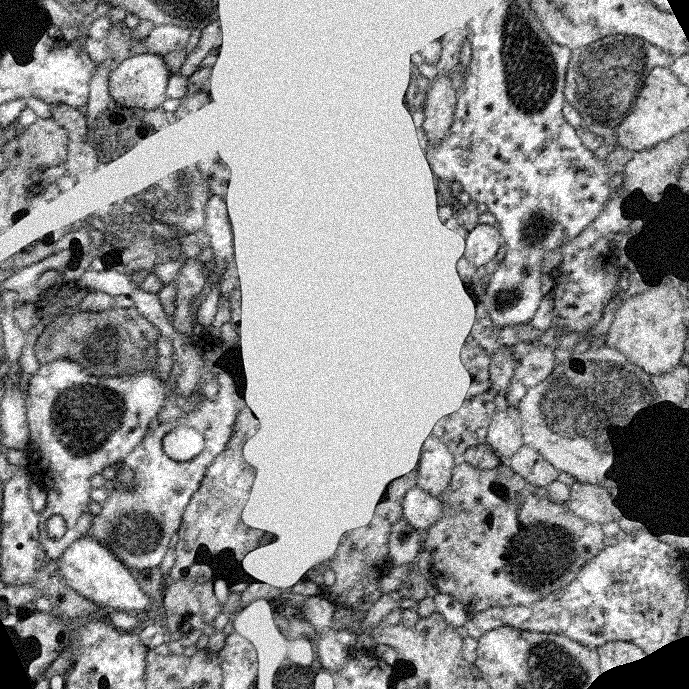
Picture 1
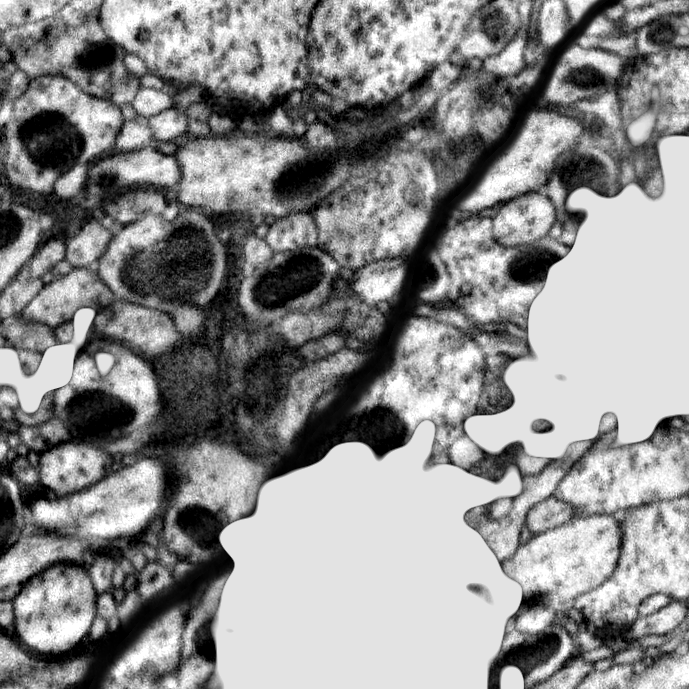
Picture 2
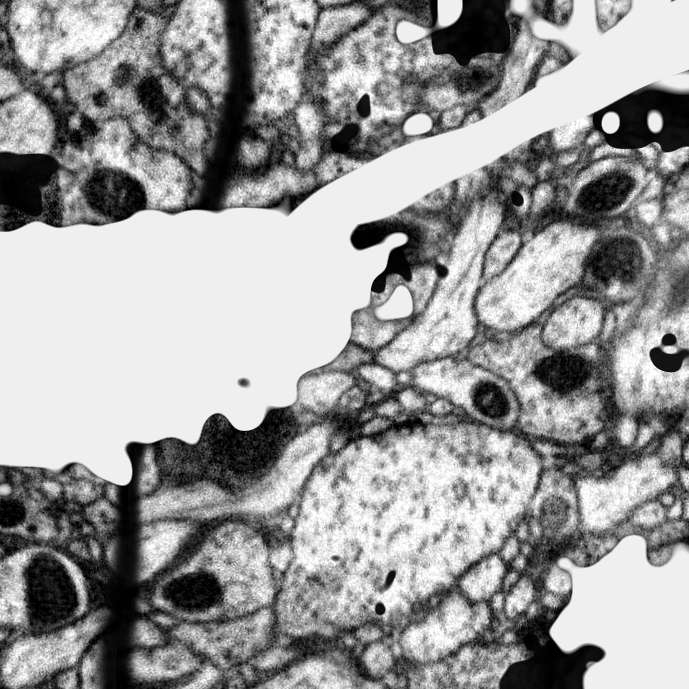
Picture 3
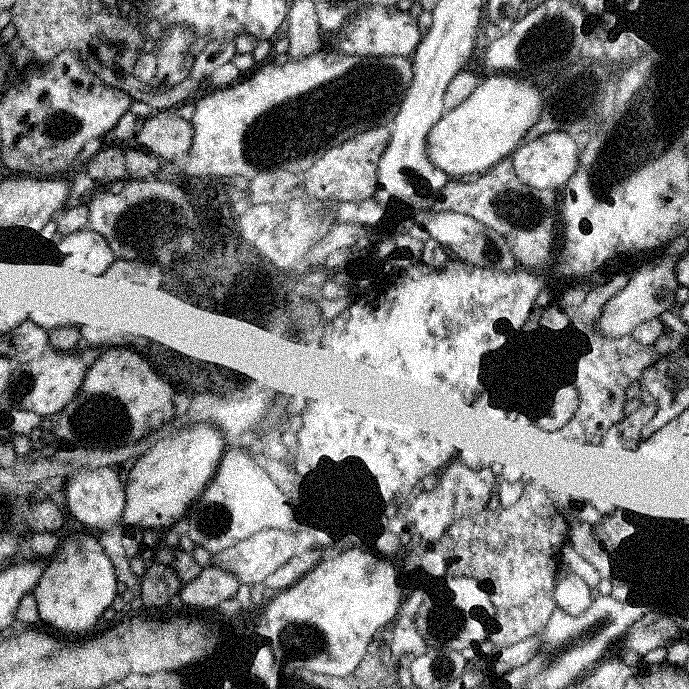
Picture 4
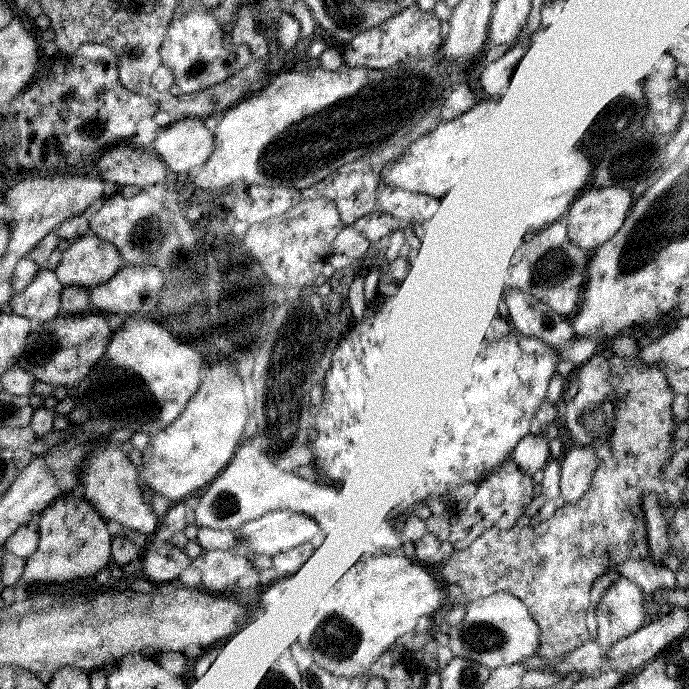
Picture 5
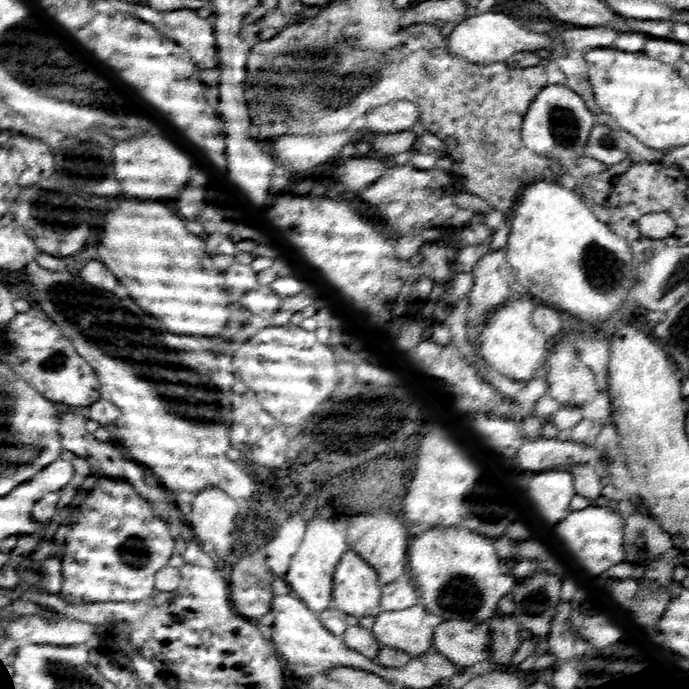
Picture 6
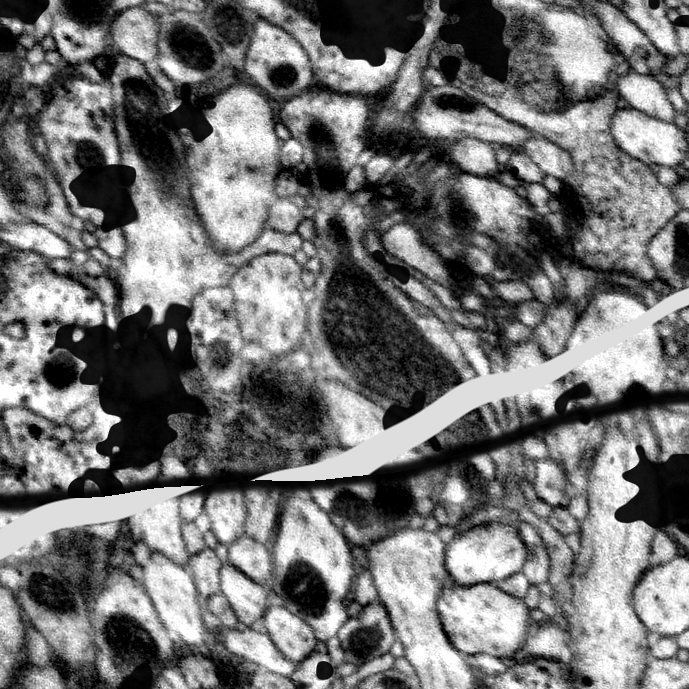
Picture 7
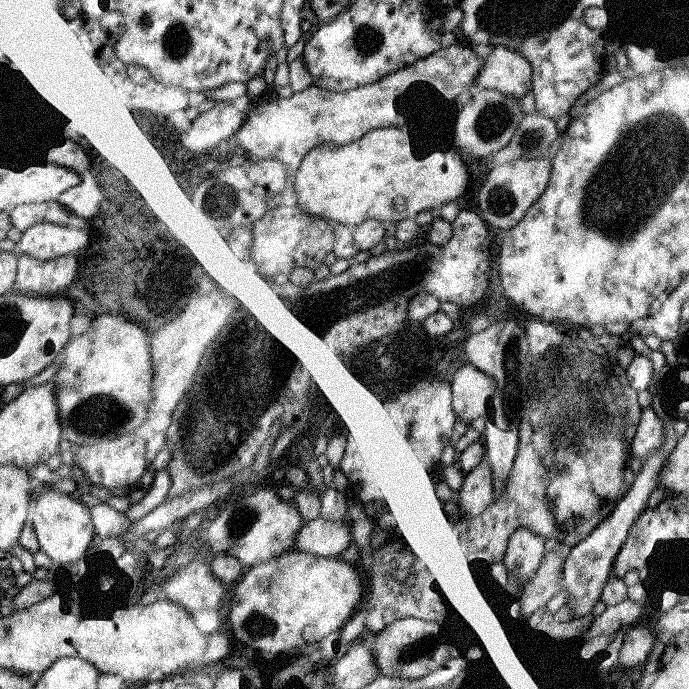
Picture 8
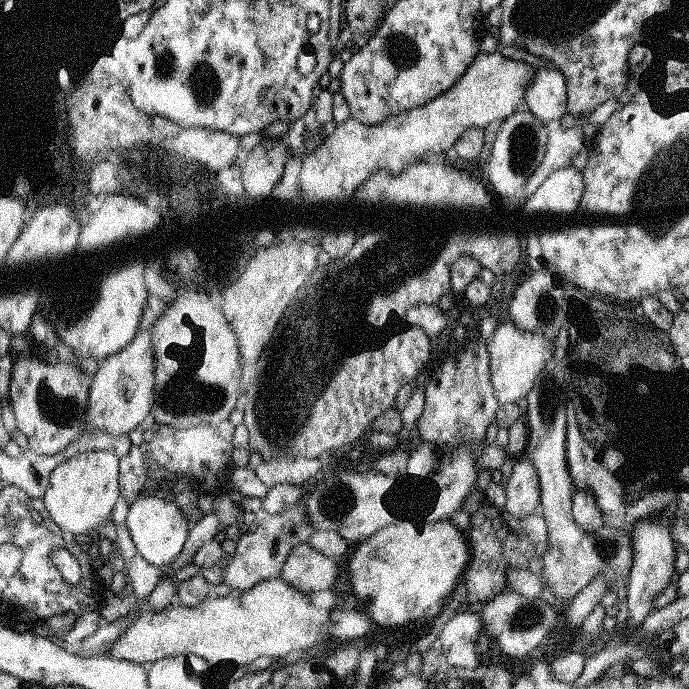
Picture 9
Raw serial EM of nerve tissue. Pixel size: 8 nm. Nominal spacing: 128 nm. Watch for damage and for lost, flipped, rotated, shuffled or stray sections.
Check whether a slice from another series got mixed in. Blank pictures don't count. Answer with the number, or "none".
1

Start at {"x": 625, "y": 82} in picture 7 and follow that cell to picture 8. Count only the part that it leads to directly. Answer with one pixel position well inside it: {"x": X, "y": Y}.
{"x": 548, "y": 581}

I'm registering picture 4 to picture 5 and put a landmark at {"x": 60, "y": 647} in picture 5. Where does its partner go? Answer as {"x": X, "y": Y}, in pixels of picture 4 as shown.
{"x": 75, "y": 675}

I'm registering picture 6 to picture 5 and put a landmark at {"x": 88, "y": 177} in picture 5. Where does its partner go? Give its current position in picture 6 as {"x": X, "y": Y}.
{"x": 279, "y": 616}

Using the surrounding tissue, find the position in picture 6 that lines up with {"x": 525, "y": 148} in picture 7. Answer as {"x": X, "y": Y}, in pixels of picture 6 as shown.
{"x": 380, "y": 131}

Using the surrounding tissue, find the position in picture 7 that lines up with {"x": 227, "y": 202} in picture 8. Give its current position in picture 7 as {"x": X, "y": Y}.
{"x": 220, "y": 353}

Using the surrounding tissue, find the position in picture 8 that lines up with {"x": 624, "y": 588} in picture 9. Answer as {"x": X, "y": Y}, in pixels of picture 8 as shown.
{"x": 553, "y": 611}

